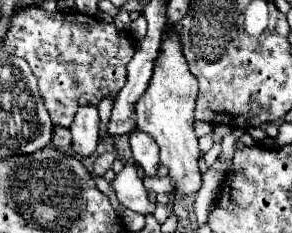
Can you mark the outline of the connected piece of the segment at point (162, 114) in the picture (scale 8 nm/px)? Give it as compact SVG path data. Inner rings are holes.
M162 34L160 54L150 78L150 88L140 96L136 104L136 128L154 138L160 148L160 162L168 166L174 190L178 194L196 194L202 186L202 174L198 168L198 138L194 134L194 100L198 96L198 80L190 76L186 60L182 60L182 48L178 48L178 36Z

